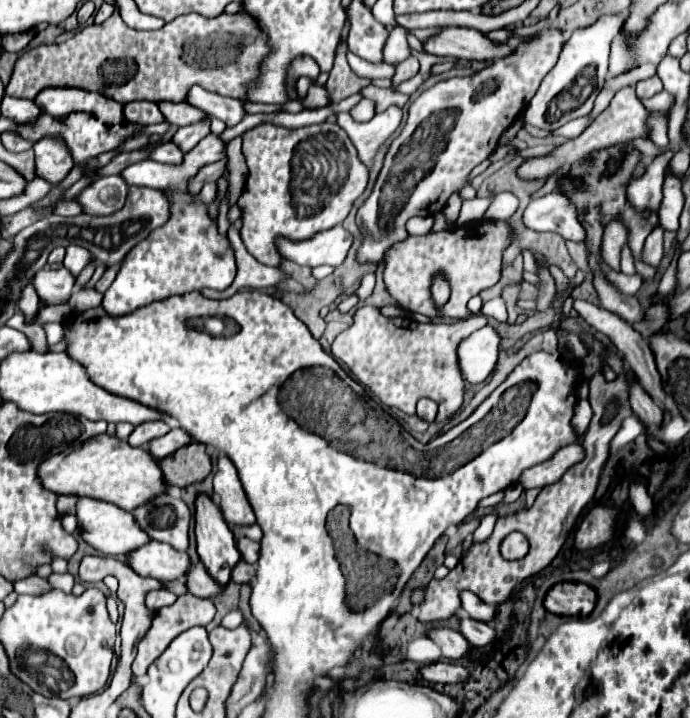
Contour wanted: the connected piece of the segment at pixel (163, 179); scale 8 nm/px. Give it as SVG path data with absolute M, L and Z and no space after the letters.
M208 134L184 156L180 166L160 164L160 178L154 178L152 188L174 190L172 192L172 208L170 220L166 226L154 230L146 240L138 242L134 250L126 256L116 280L104 292L102 308L108 316L124 316L134 312L134 308L148 306L154 300L164 300L174 294L186 294L200 288L226 290L236 276L234 252L230 248L228 238L220 236L216 224L208 218L204 204L194 204L192 196L186 192L186 180L194 176L202 166L210 162L218 162L226 156L226 142L216 134Z

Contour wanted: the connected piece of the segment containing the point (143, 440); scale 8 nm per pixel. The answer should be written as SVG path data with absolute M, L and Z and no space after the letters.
M146 422L142 426L136 426L134 432L130 434L130 444L132 446L146 446L152 440L164 436L170 430L170 426L166 422Z

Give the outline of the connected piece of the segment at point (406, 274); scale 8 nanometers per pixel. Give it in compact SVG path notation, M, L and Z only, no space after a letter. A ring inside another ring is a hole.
M480 220L480 234L478 234L478 222L468 226L458 226L452 232L430 232L424 236L410 236L390 258L386 258L384 268L384 284L388 294L396 300L398 306L402 306L408 312L420 312L424 316L436 318L452 318L462 320L472 316L468 310L468 300L482 292L484 288L494 286L500 280L502 270L502 254L504 250L516 240L516 234L512 226L504 220ZM442 270L450 278L452 296L448 304L442 310L434 310L434 304L430 302L430 278L434 272Z

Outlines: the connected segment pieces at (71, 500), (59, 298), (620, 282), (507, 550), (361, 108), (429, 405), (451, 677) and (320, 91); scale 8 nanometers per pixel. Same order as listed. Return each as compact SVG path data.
M61 495L58 498L56 507L58 508L58 514L71 515L76 513L76 503L79 497L76 495Z
M42 268L32 284L44 306L56 306L68 302L74 288L74 276L66 268L60 270Z
M606 272L606 279L612 280L620 290L622 290L623 294L636 294L638 292L638 288L642 286L642 278L640 276L626 276L626 274L622 274L622 272Z
M512 532L500 542L500 554L506 560L520 560L526 552L528 552L528 542L526 542L524 534L520 534L520 532Z
M362 98L362 102L360 104L356 104L352 110L350 110L350 114L352 114L352 118L356 120L356 122L368 122L368 120L372 120L374 118L374 102L372 100L368 100L368 98Z
M420 398L418 400L418 418L422 418L424 422L432 422L436 418L438 412L438 404L430 398Z
M436 662L436 664L424 666L420 674L428 682L438 682L438 684L460 684L470 680L470 672L464 666L450 664L450 662Z
M312 86L304 98L304 106L306 108L322 108L322 106L328 106L330 100L328 100L328 94L326 94L326 88L324 86Z

